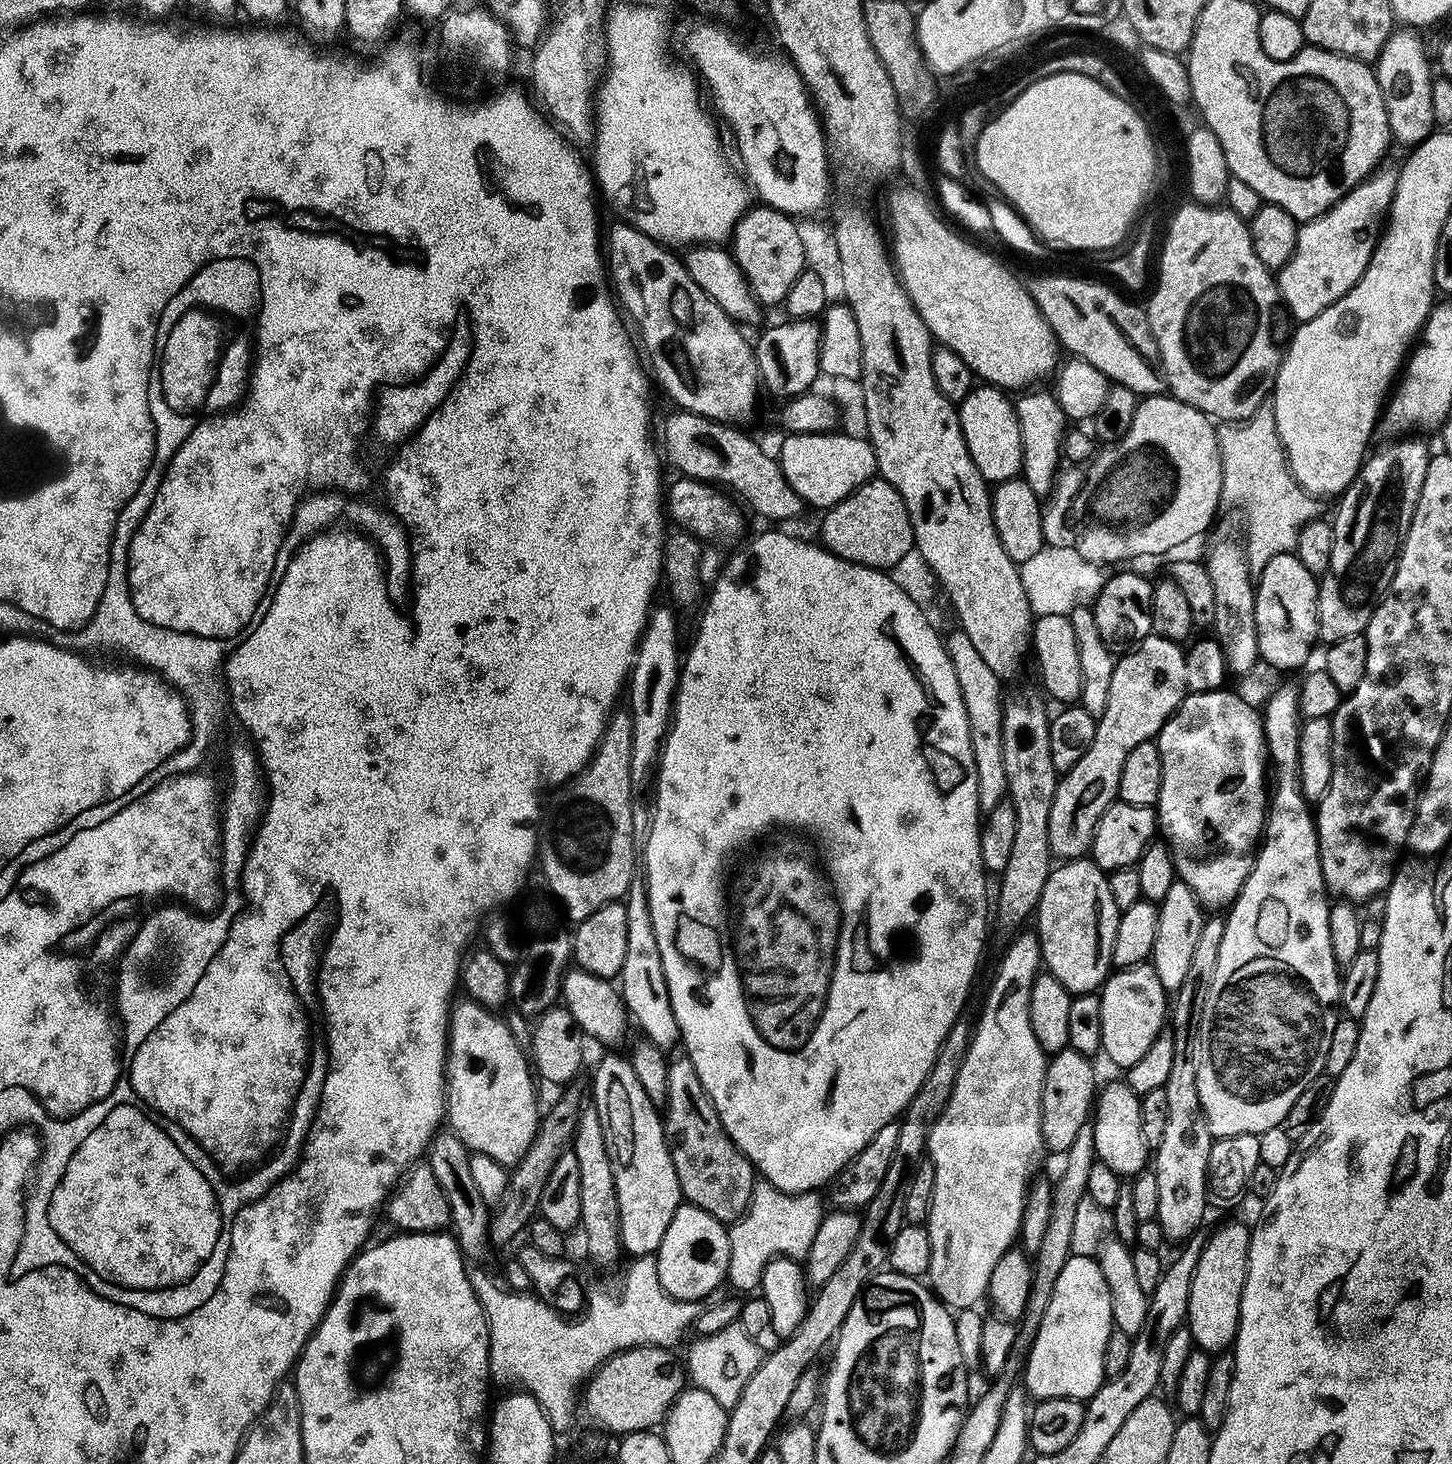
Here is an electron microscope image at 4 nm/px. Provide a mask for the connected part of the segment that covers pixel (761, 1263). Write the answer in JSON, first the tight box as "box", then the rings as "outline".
{"box":[726,1181,824,1291],"outline":[[[757,1181],[747,1211],[729,1227],[730,1262],[726,1277],[729,1285],[732,1284],[738,1290],[755,1291],[760,1285],[761,1274],[769,1260],[778,1257],[795,1260],[805,1259],[824,1215],[819,1196],[817,1191],[797,1194],[782,1192],[767,1181]]]}

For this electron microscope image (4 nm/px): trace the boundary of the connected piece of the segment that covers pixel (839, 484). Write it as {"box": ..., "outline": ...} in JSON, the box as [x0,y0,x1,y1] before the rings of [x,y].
{"box":[778,432,877,510],"outline":[[[822,432],[788,434],[778,451],[780,468],[786,474],[786,482],[803,498],[807,505],[819,510],[833,508],[842,502],[858,486],[877,475],[876,455],[872,445],[863,435],[836,436]]]}

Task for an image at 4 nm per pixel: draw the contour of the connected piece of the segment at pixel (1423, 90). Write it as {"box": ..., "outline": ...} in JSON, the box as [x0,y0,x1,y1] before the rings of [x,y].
{"box":[1374,29,1434,146],"outline":[[[1395,29],[1374,62],[1376,81],[1379,86],[1384,119],[1388,123],[1389,133],[1402,144],[1414,146],[1420,138],[1434,126],[1432,99],[1432,82],[1434,72],[1430,70],[1430,62],[1426,48],[1415,29]]]}

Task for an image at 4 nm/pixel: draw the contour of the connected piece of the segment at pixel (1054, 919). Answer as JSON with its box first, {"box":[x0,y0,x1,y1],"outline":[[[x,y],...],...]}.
{"box":[1034,858,1122,997],"outline":[[[1091,858],[1065,860],[1057,863],[1042,886],[1040,900],[1034,913],[1034,931],[1040,937],[1040,954],[1046,972],[1071,993],[1073,997],[1096,992],[1110,975],[1112,951],[1114,950],[1115,932],[1118,930],[1122,910],[1114,906],[1110,894],[1110,882],[1105,872]]]}

